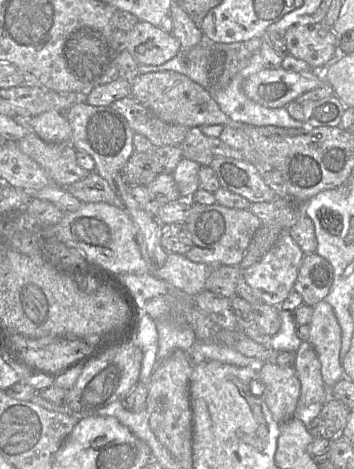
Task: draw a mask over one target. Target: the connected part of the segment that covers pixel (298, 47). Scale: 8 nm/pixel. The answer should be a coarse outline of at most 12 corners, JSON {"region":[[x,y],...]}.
{"region":[[320,24],[283,35],[289,55],[323,72],[337,34]]}

